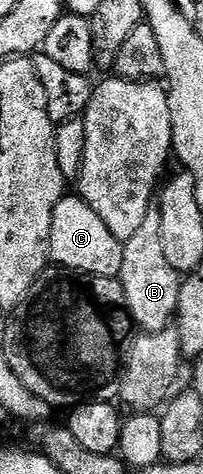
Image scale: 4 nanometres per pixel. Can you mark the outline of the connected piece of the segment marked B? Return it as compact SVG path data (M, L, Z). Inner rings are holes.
M149 212L145 220L141 220L141 228L137 228L137 232L133 232L133 236L129 236L129 240L123 243L123 259L118 280L125 292L127 312L131 316L132 323L140 331L160 330L174 319L181 275L173 268L173 264L169 264L169 260L165 260L165 252L161 252L161 220L158 213Z

